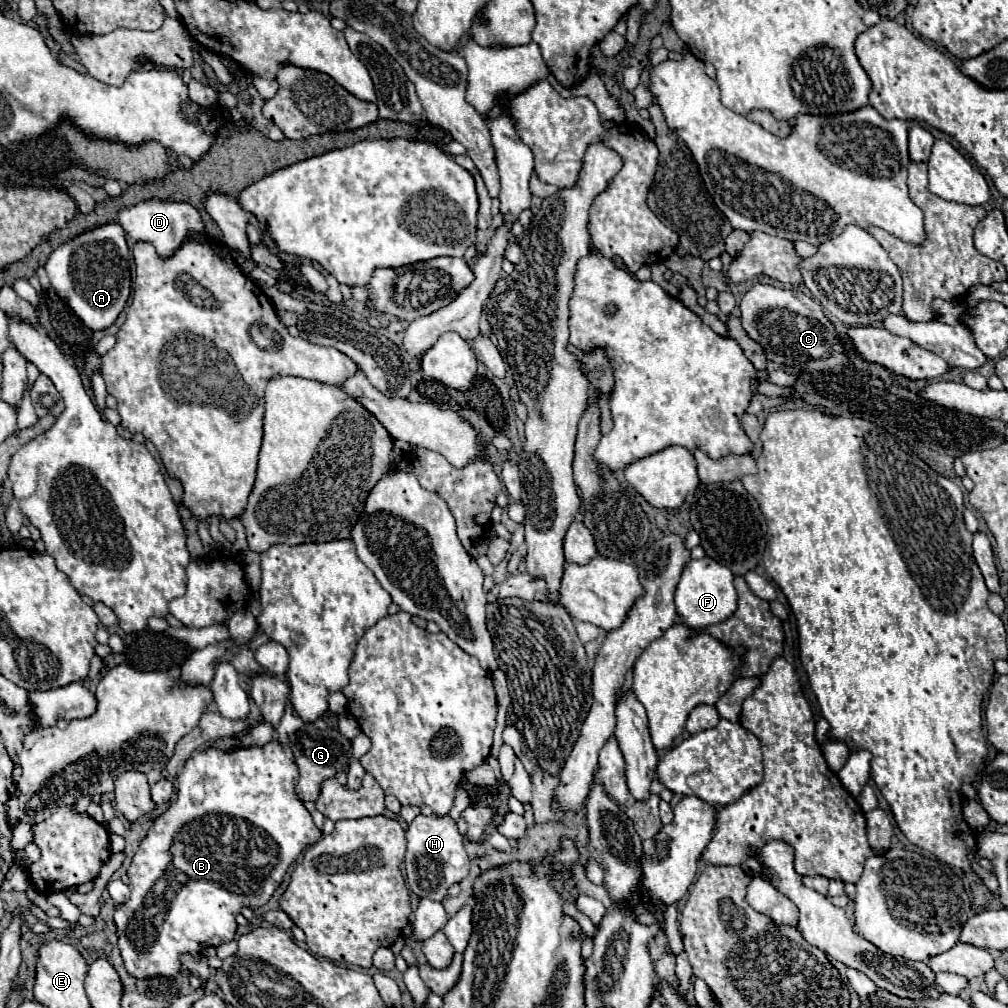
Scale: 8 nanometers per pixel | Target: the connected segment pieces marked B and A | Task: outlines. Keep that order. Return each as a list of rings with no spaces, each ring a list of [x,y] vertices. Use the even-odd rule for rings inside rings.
[[[277,739],[263,747],[233,751],[207,747],[189,755],[177,777],[177,801],[153,821],[133,855],[127,869],[131,897],[115,911],[121,957],[133,977],[175,977],[181,969],[181,953],[201,953],[207,945],[233,941],[237,913],[241,913],[243,907],[265,905],[283,881],[287,867],[307,845],[319,841],[321,831],[295,793],[297,775],[295,761],[285,755]]]
[[[109,223],[89,233],[75,237],[73,241],[57,247],[45,265],[53,291],[73,309],[73,313],[91,331],[103,331],[115,323],[123,311],[129,289],[129,251],[125,243],[125,231],[119,223]]]

